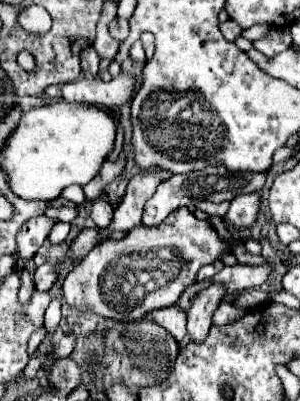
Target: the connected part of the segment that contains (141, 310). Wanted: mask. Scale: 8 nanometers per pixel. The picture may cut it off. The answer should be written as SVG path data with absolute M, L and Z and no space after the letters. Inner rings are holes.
M187 208L169 214L159 226L137 226L121 242L101 242L63 282L63 298L81 312L93 312L117 322L141 320L155 308L173 306L177 298L195 282L197 270L215 262L229 246L207 224L197 220Z

